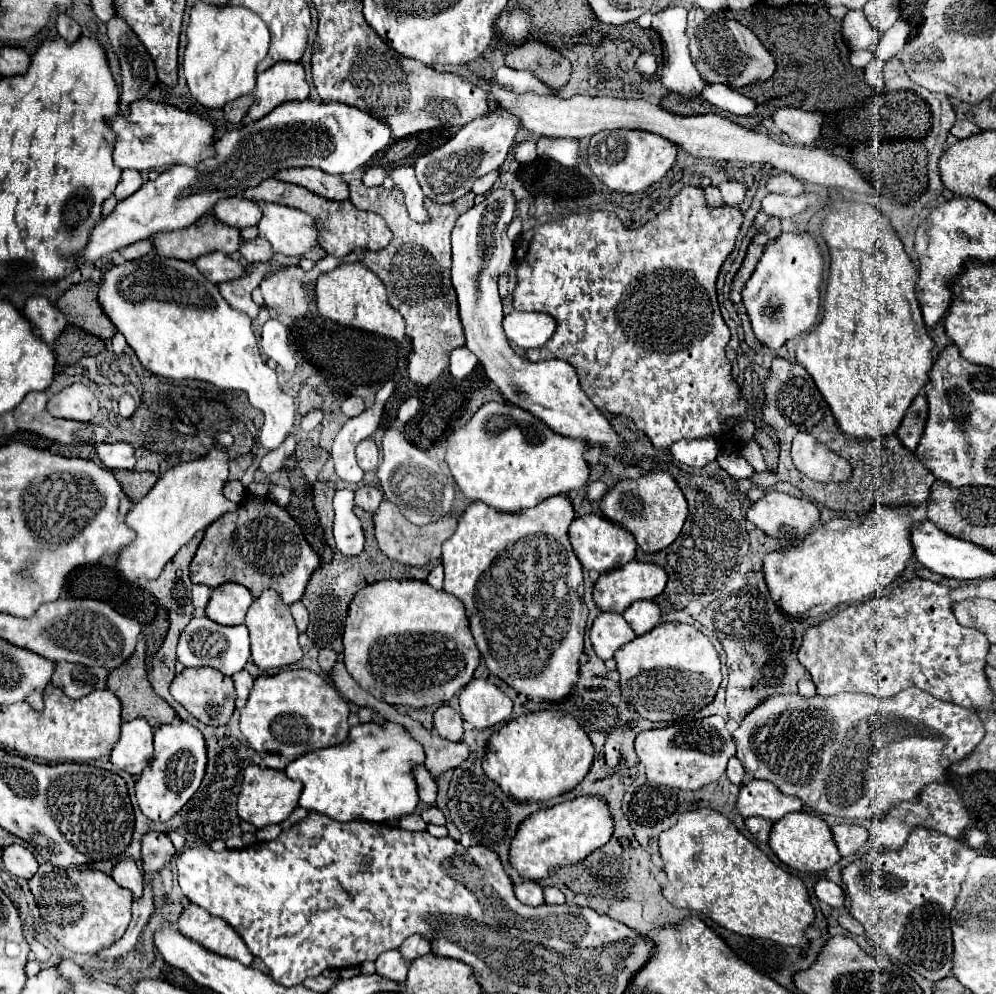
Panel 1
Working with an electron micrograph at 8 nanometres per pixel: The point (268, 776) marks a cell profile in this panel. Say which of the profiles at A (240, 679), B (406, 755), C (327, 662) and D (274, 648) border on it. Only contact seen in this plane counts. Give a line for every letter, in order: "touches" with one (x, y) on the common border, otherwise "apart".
A: apart
B: touches (295, 780)
C: apart
D: apart

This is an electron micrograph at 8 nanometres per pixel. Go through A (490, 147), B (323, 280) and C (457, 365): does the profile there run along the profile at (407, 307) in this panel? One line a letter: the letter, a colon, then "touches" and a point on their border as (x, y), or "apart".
A: touches (446, 202)
B: touches (386, 295)
C: touches (449, 356)

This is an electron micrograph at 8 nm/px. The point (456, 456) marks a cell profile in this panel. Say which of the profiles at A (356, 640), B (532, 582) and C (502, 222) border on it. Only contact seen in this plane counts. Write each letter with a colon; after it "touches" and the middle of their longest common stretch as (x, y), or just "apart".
A: apart
B: touches (516, 511)
C: touches (545, 424)

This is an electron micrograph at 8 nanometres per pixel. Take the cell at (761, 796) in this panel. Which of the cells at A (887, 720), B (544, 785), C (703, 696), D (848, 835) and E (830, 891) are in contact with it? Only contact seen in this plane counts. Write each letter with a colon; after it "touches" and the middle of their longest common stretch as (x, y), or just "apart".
A: touches (781, 790)
B: apart
C: apart
D: apart
E: apart

